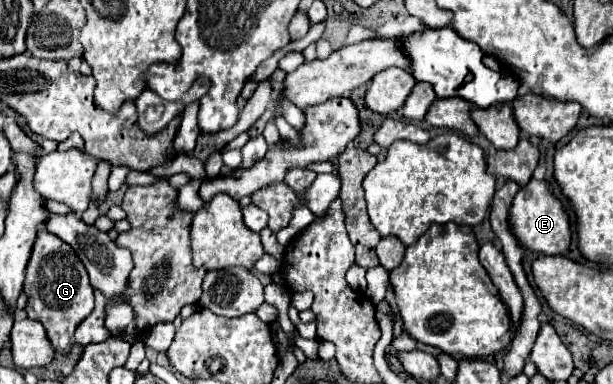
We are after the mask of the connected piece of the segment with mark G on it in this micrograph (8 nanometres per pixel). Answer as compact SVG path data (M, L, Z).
M42 230L32 248L32 258L26 268L24 292L28 294L26 314L30 320L38 320L54 344L56 352L68 354L74 342L74 330L78 322L94 310L94 288L88 282L88 272L84 264L74 254L72 246L62 242L58 236Z

